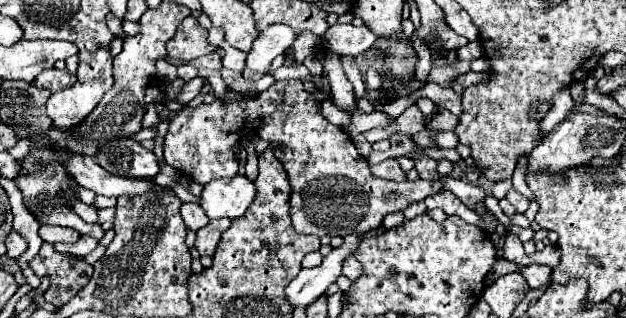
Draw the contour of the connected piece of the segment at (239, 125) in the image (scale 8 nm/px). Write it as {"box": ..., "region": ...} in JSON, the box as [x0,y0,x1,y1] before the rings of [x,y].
{"box":[156,81,442,235],"region":[[[276,81],[270,89],[258,95],[242,95],[228,89],[226,103],[214,99],[212,105],[196,109],[168,111],[162,101],[156,101],[160,117],[170,121],[164,137],[164,161],[186,173],[196,183],[238,174],[239,163],[232,155],[232,145],[248,133],[248,127],[262,139],[284,145],[276,157],[284,163],[290,179],[290,217],[292,227],[306,235],[330,235],[330,231],[348,229],[350,233],[366,233],[382,225],[388,213],[404,211],[408,205],[422,201],[442,189],[440,181],[386,181],[368,171],[368,161],[356,151],[348,133],[328,123],[318,109],[314,93],[302,89],[302,81]]]}

